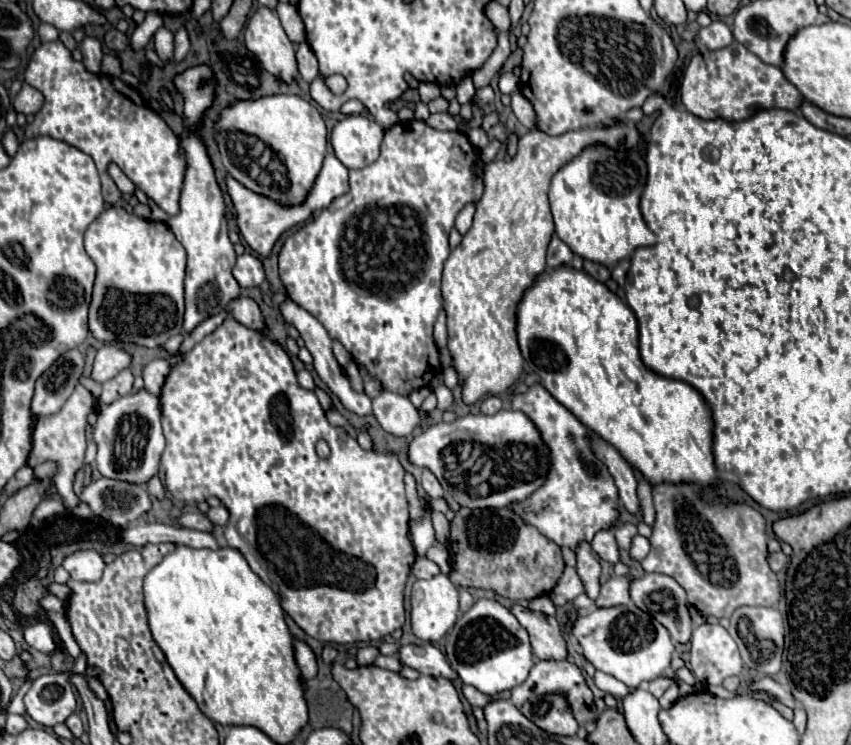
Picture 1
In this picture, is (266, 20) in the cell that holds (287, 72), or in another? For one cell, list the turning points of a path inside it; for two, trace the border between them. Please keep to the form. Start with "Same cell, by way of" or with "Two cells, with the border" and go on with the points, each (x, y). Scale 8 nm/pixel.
Same cell, by way of (274, 47)

